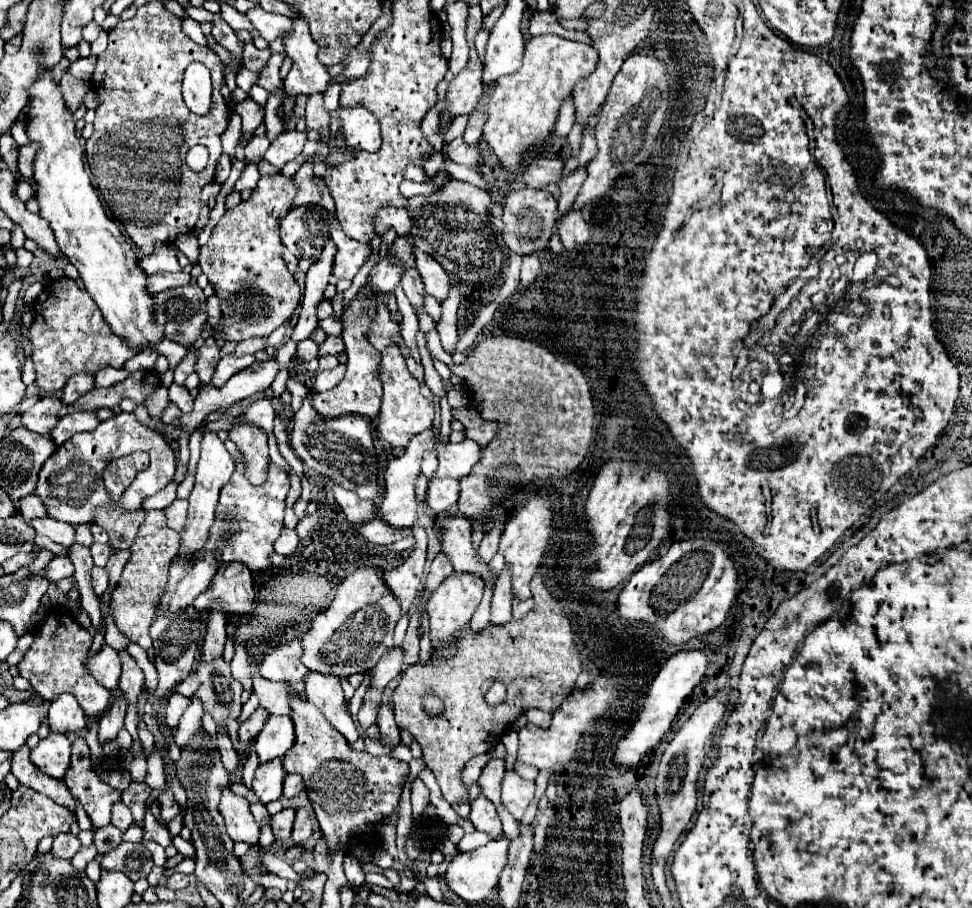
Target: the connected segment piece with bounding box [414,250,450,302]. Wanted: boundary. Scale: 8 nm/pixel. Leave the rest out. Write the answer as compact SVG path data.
M414 250L414 260L420 272L420 278L424 282L426 294L432 294L438 302L442 302L448 296L448 288L450 288L448 272L430 254L422 250Z

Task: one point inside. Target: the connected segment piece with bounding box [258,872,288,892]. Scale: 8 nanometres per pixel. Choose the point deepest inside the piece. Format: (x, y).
(268, 880)

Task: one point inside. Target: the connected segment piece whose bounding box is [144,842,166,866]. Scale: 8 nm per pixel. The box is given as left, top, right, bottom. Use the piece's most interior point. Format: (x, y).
(158, 856)

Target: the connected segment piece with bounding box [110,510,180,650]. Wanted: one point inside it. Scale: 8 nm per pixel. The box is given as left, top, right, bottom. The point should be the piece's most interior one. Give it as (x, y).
(144, 577)

